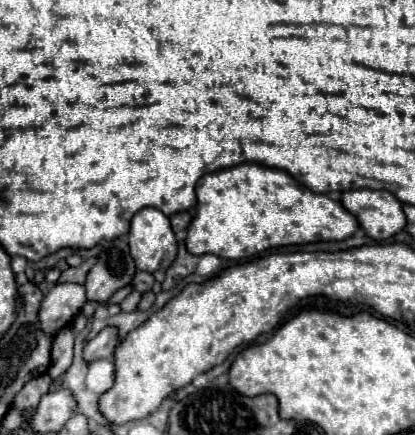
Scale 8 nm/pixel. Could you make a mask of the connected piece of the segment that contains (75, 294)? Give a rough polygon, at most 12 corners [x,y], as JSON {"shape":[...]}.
{"shape":[[57,284],[43,298],[45,334],[69,324],[87,302],[83,284]]}

